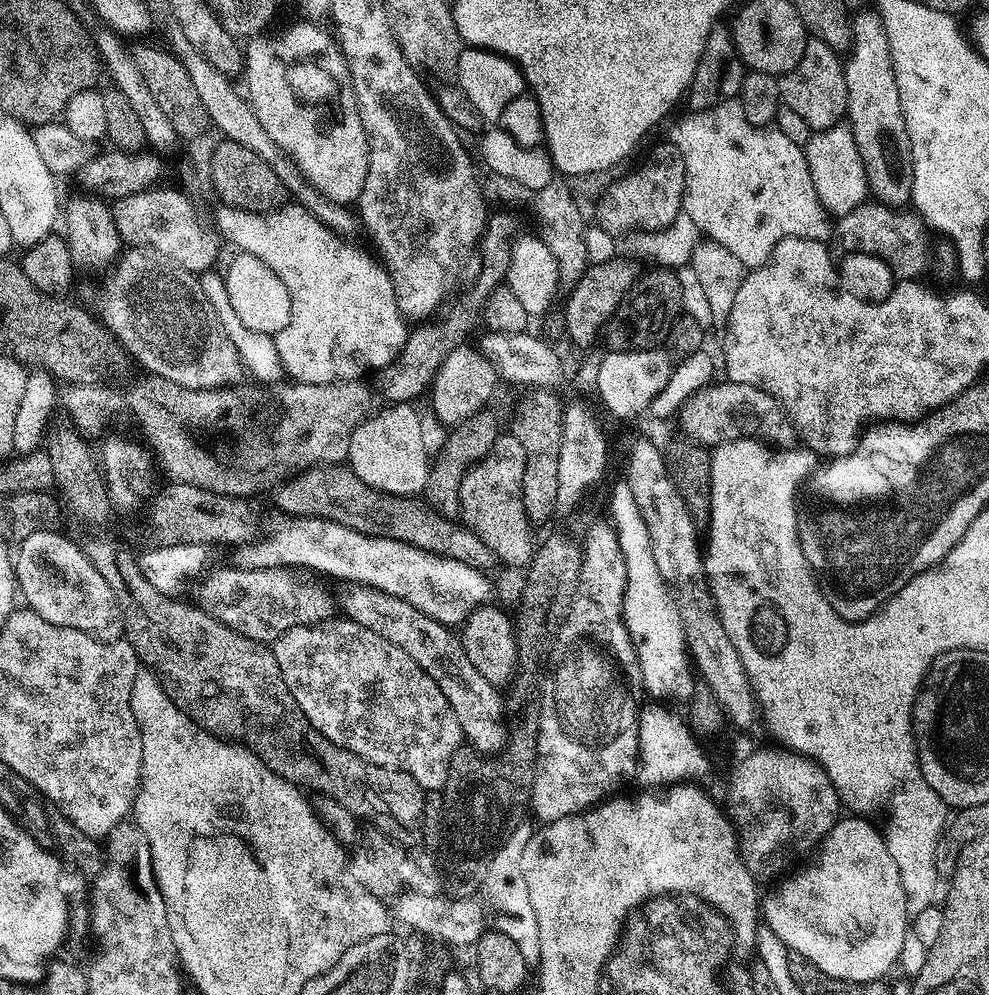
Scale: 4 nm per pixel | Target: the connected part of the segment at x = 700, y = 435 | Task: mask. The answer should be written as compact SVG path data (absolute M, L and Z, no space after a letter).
M721 381L711 382L695 392L679 411L680 428L689 441L713 448L730 441L761 438L783 451L797 447L796 428L772 395L749 383Z

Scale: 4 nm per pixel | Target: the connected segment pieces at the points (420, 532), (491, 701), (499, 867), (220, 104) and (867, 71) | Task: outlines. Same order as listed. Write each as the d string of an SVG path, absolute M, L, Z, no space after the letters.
M326 464L310 468L297 475L290 485L292 488L284 486L275 493L281 513L320 516L324 520L333 520L367 536L394 538L410 546L418 546L418 550L454 558L458 562L466 562L466 566L474 566L481 570L488 570L488 567L494 564L493 554L486 546L486 542L482 542L482 538L475 536L463 523L443 516L428 503L427 499L379 492L366 482L362 482L362 478L354 474L351 466Z
M345 583L341 588L344 588L340 592L344 599L343 615L347 619L358 626L366 626L366 630L374 630L374 634L386 638L386 642L394 642L394 646L406 650L406 654L410 654L410 658L414 658L414 662L418 662L418 666L422 666L422 670L438 682L438 690L446 694L446 702L450 702L450 710L454 710L465 741L471 747L485 754L494 754L504 747L508 741L509 727L501 689L486 682L486 678L474 670L474 662L470 662L466 654L463 639L457 633L455 636L449 625L440 624L434 618L414 610L410 602L394 598L394 594L386 594L366 584Z
M531 819L521 820L487 863L489 881L512 880L500 892L500 917L497 920L495 918L495 927L502 934L506 934L506 938L514 938L514 946L518 946L522 958L530 966L539 965L542 950L542 938L538 938L538 914L534 914L534 906L530 906L530 886L526 886L526 882L522 880L522 850L526 850L526 842L530 842L533 831L534 824Z
M179 30L173 31L171 47L174 49L174 55L182 62L182 66L186 66L186 74L190 74L190 82L194 82L194 90L198 90L198 98L202 98L202 106L206 106L206 114L208 115L211 127L217 128L223 139L233 140L242 146L246 146L250 150L254 150L256 154L262 157L274 170L274 174L278 174L278 178L282 182L282 186L286 186L289 197L295 203L301 204L310 214L314 214L323 224L331 228L333 231L340 232L342 228L357 227L358 220L355 215L348 213L349 209L343 204L336 204L333 200L327 200L326 197L309 182L305 176L300 173L298 166L292 161L291 156L287 156L283 150L274 143L266 134L266 130L262 130L262 122L258 122L258 118L254 114L251 103L243 95L236 93L236 88L231 79L223 76L222 73L214 66L210 66L210 62L206 62L206 58L202 54L198 54L198 50L194 50L190 46L190 42L186 42L186 38Z
M867 11L855 13L852 16L853 48L844 64L844 77L848 91L846 120L852 129L854 142L857 144L858 154L861 156L862 166L865 168L869 193L879 203L900 210L912 199L912 179L914 178L912 143L908 137L908 127L904 117L904 101L900 99L898 82L894 78L892 55L886 38L886 30L875 11Z

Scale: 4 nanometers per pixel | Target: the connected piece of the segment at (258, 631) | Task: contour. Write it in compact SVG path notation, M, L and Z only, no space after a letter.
M231 566L232 568L216 568L203 573L200 585L196 588L195 603L206 614L218 618L230 630L242 634L251 640L258 640L262 644L271 645L286 630L294 630L294 626L310 626L311 624L321 624L324 620L333 619L332 598L318 584L315 584L307 575L291 568L242 568Z

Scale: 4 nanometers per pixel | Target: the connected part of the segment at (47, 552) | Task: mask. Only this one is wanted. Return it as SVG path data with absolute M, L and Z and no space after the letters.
M40 529L19 541L13 568L23 603L54 626L78 629L102 641L117 640L124 623L110 585L95 568L87 551L57 529Z

